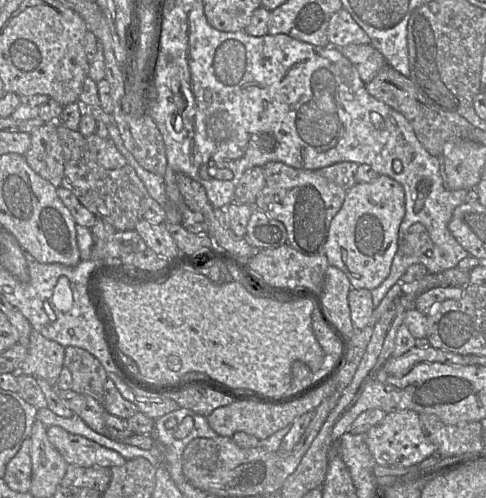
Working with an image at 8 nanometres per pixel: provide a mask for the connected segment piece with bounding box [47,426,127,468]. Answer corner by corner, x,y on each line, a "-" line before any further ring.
59,426
48,427
47,437
67,464
111,468
122,466
127,461
116,451
83,436
71,434

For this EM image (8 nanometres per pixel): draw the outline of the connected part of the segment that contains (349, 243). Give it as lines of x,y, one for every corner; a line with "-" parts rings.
386,175
367,183
356,183
346,194
342,207
333,217
323,247
329,265
343,271
352,288
373,290
389,275
398,249
398,233
405,216
402,185

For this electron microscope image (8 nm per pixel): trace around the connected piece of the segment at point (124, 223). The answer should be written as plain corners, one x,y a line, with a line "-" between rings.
56,125
64,157
64,176
61,186
70,190
96,218
109,222
117,231
134,230
142,219
142,201
149,196
135,170
129,164
113,170
102,167
91,154
86,137
79,130

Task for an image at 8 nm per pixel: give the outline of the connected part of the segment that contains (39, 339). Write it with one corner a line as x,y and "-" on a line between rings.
38,331
30,333
28,353
20,364
19,373
41,377
50,385
56,386
64,363
65,348
59,343
49,340

